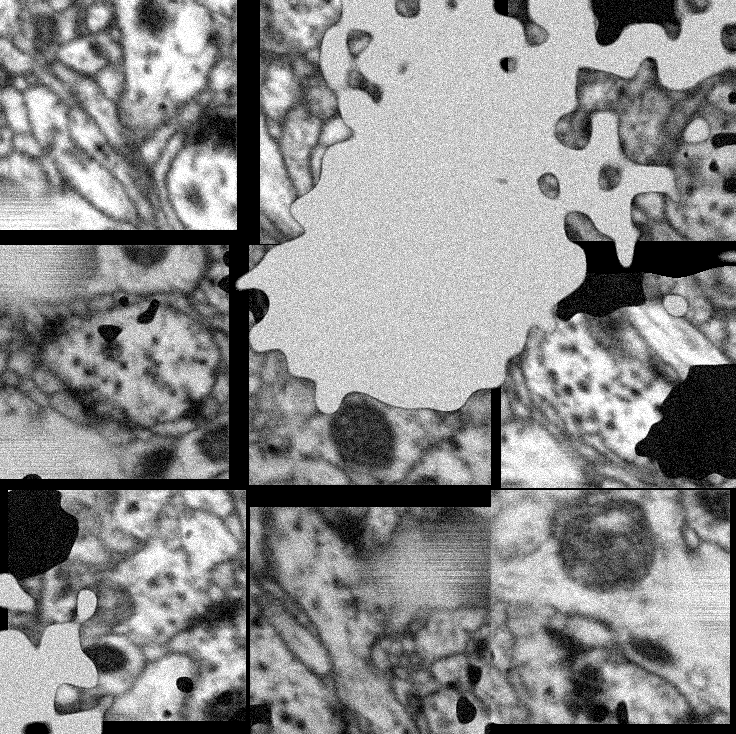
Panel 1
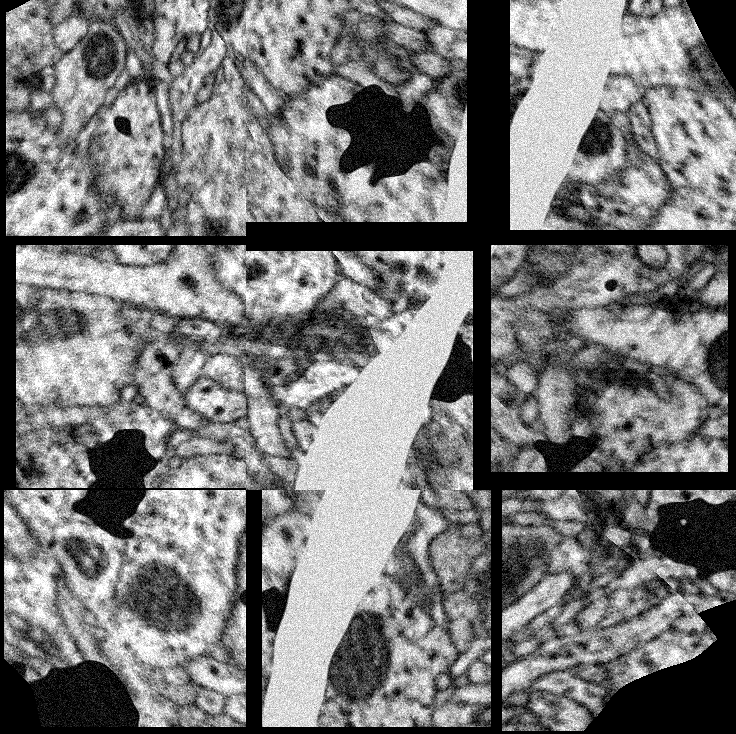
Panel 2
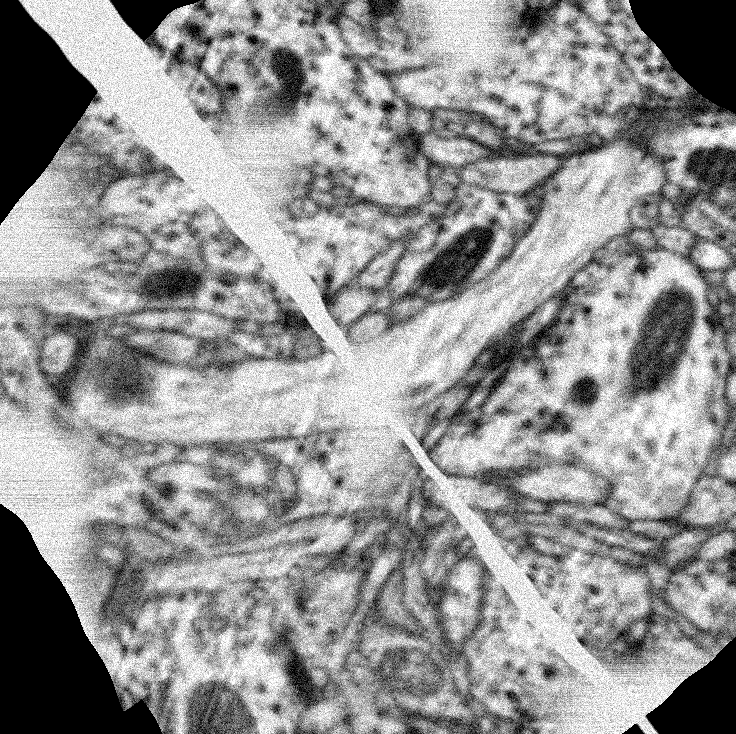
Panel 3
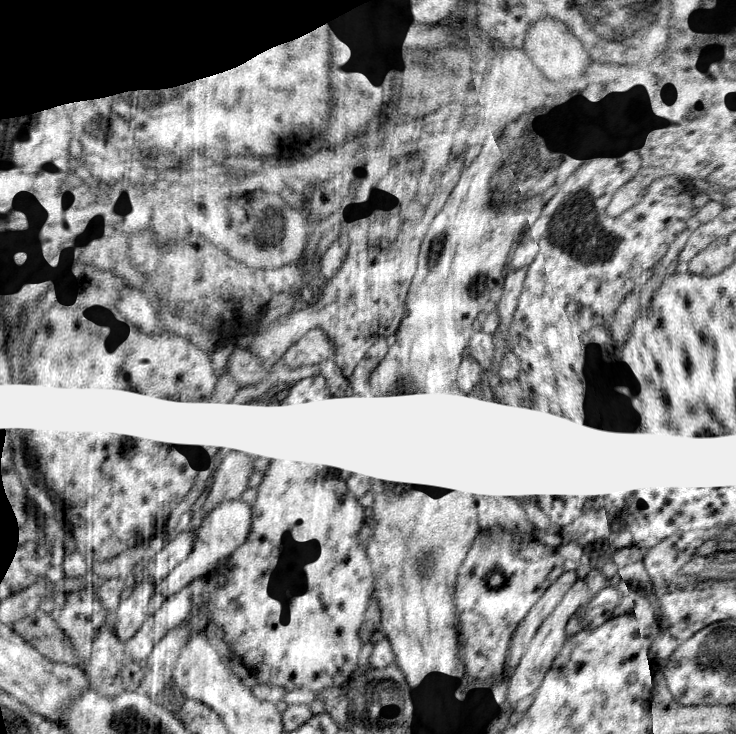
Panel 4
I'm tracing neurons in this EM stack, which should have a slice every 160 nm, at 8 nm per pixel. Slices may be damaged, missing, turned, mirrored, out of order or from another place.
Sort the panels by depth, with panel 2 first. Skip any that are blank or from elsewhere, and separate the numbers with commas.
2, 1, 4, 3

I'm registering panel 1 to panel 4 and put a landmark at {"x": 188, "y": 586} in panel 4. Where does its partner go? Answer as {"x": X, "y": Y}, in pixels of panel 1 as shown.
{"x": 112, "y": 466}

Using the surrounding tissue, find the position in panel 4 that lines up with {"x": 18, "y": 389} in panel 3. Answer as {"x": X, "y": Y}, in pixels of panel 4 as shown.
{"x": 579, "y": 66}

